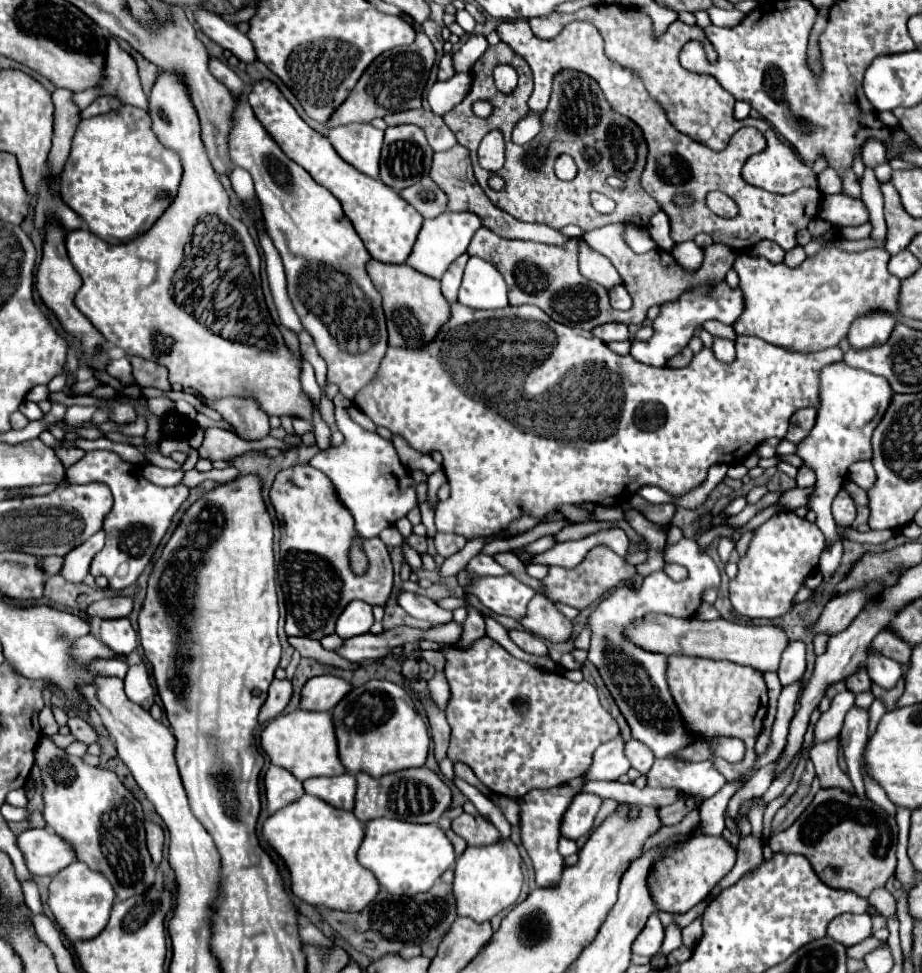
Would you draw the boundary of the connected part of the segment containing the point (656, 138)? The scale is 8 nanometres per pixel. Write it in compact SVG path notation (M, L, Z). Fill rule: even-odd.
M525 19L519 21L501 21L497 25L497 31L501 35L501 41L513 47L531 67L533 77L535 77L535 89L527 101L529 113L515 125L512 132L512 141L517 145L528 144L541 130L541 113L547 109L549 95L551 95L551 79L557 71L561 69L577 69L593 77L599 87L603 89L607 101L611 107L633 119L645 135L645 141L649 145L649 157L647 157L647 167L641 177L643 189L657 199L661 209L669 215L671 221L671 239L673 243L683 243L695 239L697 233L709 233L713 237L713 243L725 243L727 247L733 247L737 253L749 251L755 243L761 239L771 239L779 243L785 251L793 249L797 245L797 231L805 229L811 219L815 219L819 211L819 201L821 193L819 189L799 189L791 195L777 195L769 193L765 189L757 189L749 185L741 177L743 163L765 149L765 137L755 129L755 127L741 127L729 141L727 149L723 151L713 151L687 135L679 133L667 119L665 111L661 105L647 93L641 77L627 67L619 67L613 59L605 55L603 49L603 39L599 31L585 23L585 21L573 21L569 23L557 37L545 41L533 35L529 23ZM663 159L669 159L665 165ZM709 191L723 191L729 195L737 207L739 213L733 219L723 219L717 217L709 207L705 205L705 195ZM675 195L693 195L695 205L693 207L677 207L673 203Z

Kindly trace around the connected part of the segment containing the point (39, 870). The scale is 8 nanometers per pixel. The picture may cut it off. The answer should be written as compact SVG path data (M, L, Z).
M47 829L23 831L19 847L25 853L31 875L55 875L75 859L71 843Z

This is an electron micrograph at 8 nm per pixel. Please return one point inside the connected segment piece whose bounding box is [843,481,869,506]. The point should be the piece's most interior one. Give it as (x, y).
(860, 497)

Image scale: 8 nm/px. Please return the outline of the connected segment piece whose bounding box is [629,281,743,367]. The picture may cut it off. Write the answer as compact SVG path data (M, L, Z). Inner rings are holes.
M721 281L719 285L697 287L685 295L681 295L677 301L661 305L661 313L653 321L653 337L646 343L632 340L629 353L631 353L631 357L635 357L637 361L641 361L645 365L665 367L667 359L671 359L673 355L683 351L685 345L689 343L689 339L693 337L695 329L699 325L703 325L707 319L717 319L727 325L733 325L737 321L737 317L741 315L741 311L743 311L743 301L741 301L739 289L729 289L729 285L725 281ZM707 291L713 291L713 295L705 295Z

